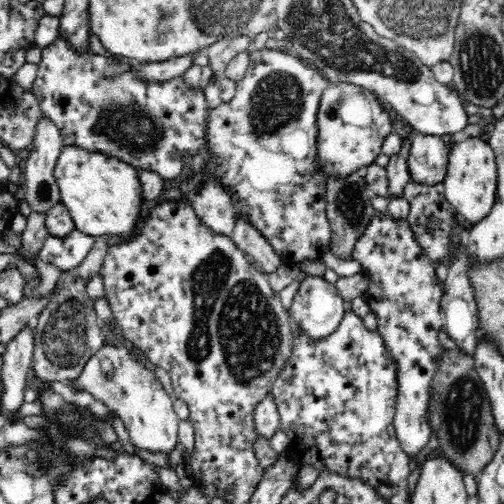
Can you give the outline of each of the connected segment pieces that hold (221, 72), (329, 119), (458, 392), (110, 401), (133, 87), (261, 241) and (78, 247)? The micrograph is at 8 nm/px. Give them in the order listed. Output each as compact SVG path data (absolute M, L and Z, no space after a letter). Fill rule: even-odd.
M250 37L224 39L210 46L205 53L208 55L208 68L212 70L210 80L220 81L226 75L228 63L236 54L248 51L252 40Z
M332 83L320 98L318 157L328 176L366 168L381 153L383 138L392 130L391 118L377 96L352 84Z
M445 349L442 364L432 378L430 425L438 437L438 451L450 459L463 475L478 475L496 454L501 435L492 405L472 356L462 350Z
M120 330L119 337L104 338L99 349L86 363L77 384L94 398L102 400L109 410L122 420L134 446L153 453L169 454L178 444L177 430L180 420L173 409L173 398L164 390L156 374L150 370L146 358L148 355L140 347L132 346L132 342L129 342ZM105 358L112 362L111 378L106 376L100 366L100 361Z
M58 38L43 50L30 91L36 96L42 113L58 125L68 146L116 155L116 158L140 171L154 170L166 180L175 179L187 163L182 159L182 154L194 156L202 145L206 145L209 110L204 91L200 84L190 88L182 77L168 82L144 82L135 78L129 64L121 60L110 55L96 55L92 50L84 57L76 57L70 47Z
M236 218L234 230L229 236L238 248L252 259L264 274L274 272L282 263L274 247L245 218Z
M74 229L68 236L48 235L38 250L38 259L63 271L80 266L95 244L95 237Z

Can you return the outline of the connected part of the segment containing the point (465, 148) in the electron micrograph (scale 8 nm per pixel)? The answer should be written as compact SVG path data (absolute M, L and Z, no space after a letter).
M468 137L450 145L448 174L443 180L445 197L455 213L470 225L482 222L496 202L498 167L492 147L480 137Z

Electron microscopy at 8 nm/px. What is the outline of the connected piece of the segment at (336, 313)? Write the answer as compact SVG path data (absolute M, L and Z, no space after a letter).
M306 275L293 297L289 313L297 322L301 334L311 340L320 341L338 330L340 322L344 320L347 303L344 297L340 296L335 284L326 281L324 277Z

